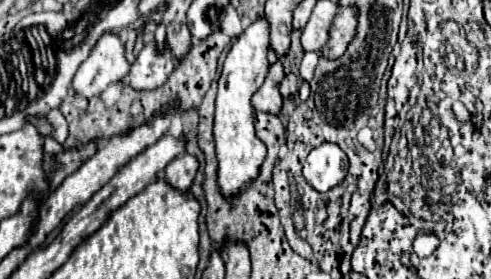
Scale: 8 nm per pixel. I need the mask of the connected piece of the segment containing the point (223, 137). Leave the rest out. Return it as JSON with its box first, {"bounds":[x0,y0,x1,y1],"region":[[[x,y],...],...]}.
{"bounds":[214,16,270,196],"region":[[[262,16],[238,36],[238,40],[234,42],[232,50],[224,60],[224,68],[218,80],[214,138],[216,138],[216,156],[218,156],[218,184],[224,196],[238,194],[252,178],[256,178],[266,156],[266,146],[254,134],[254,108],[250,104],[250,98],[266,78],[270,66],[266,58],[268,48],[270,48],[268,22]]]}

